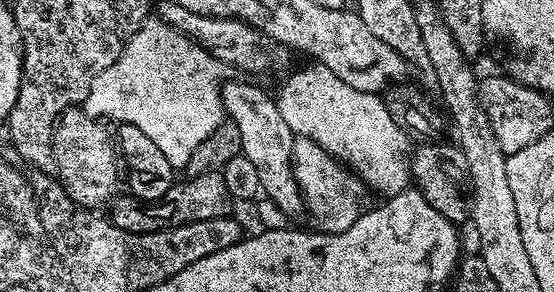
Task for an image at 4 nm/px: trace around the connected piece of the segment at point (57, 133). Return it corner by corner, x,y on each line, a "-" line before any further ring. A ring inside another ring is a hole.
84,107
68,108
57,121
57,129
53,131
53,162
55,176
65,193
74,200
80,208
101,210
118,195
117,172
119,176
119,152
115,147
114,137
107,129
99,126
95,116
85,113

